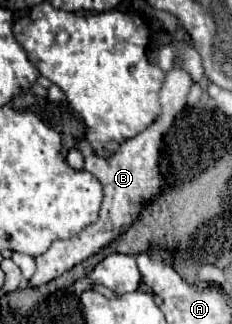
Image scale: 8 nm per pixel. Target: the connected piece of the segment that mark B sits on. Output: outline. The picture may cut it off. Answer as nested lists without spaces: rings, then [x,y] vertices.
[[[175,67],[173,71],[167,73],[163,89],[161,89],[161,115],[155,119],[155,123],[149,129],[145,129],[143,133],[125,141],[111,159],[101,159],[91,153],[85,153],[83,171],[89,171],[91,175],[95,175],[99,179],[99,183],[103,183],[103,203],[101,203],[99,219],[91,227],[85,227],[79,235],[73,235],[71,239],[57,239],[43,255],[35,257],[37,269],[35,269],[33,277],[29,279],[29,287],[45,285],[51,279],[61,277],[73,265],[99,253],[111,241],[119,239],[135,221],[139,221],[139,215],[145,205],[155,201],[155,197],[165,187],[165,179],[159,169],[159,147],[161,147],[163,135],[173,125],[177,113],[181,113],[181,109],[185,107],[191,83],[193,81],[191,81],[189,73],[183,71],[181,67]]]

